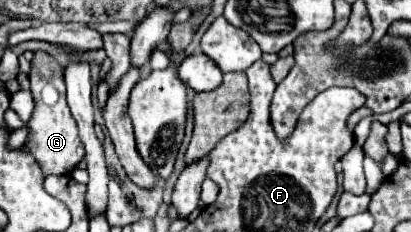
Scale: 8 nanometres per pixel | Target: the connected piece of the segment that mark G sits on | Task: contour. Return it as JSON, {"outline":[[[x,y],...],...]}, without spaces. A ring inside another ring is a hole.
{"outline":[[[35,51],[31,59],[29,81],[31,81],[31,93],[35,99],[35,111],[29,121],[31,137],[25,143],[25,147],[35,155],[35,159],[39,159],[39,165],[45,175],[65,175],[83,159],[83,143],[79,139],[75,119],[63,99],[61,63],[45,51]]]}

